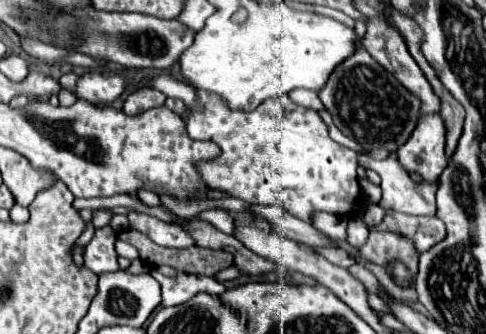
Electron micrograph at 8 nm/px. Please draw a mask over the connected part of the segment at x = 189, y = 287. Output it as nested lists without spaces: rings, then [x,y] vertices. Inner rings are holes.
[[[150,269],[150,273],[152,275],[158,273],[158,283],[162,285],[162,303],[164,303],[164,307],[186,303],[190,297],[194,297],[200,291],[206,291],[206,293],[212,293],[212,295],[222,295],[226,291],[226,287],[222,283],[218,283],[212,277],[204,277],[204,275],[182,273],[176,279],[168,279],[156,269]]]

